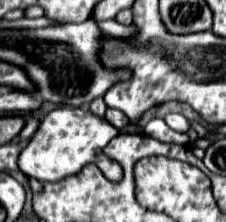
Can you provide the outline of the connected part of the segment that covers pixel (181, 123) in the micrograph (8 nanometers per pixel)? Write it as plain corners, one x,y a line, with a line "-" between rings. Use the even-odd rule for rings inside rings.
170,113
170,115
164,117
164,121
166,121
168,127
172,127
174,131
180,131
180,133
186,133
190,129
188,119
184,115
180,115
180,113

